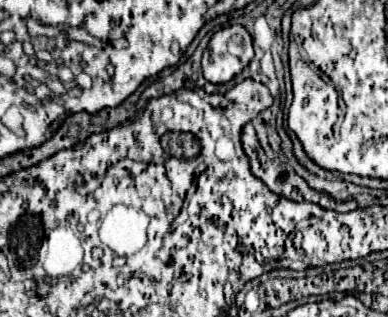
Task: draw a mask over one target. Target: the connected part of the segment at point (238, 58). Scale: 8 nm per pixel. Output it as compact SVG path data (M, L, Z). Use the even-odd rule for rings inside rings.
M227 26L213 34L203 52L203 76L211 84L229 82L253 60L253 44L249 32L239 26Z

